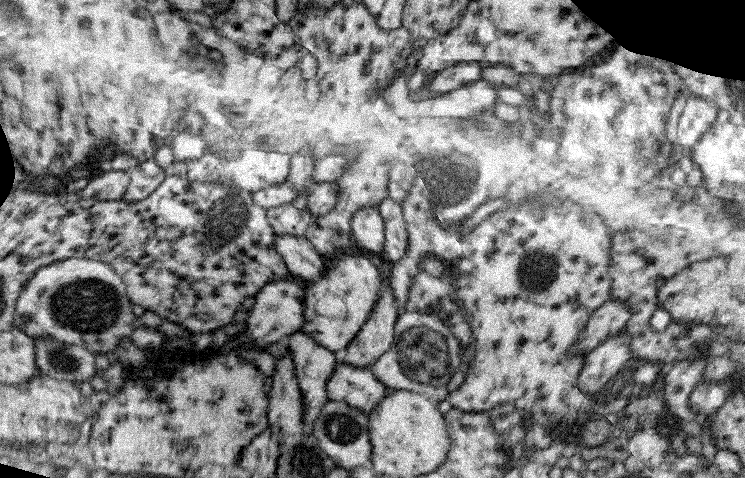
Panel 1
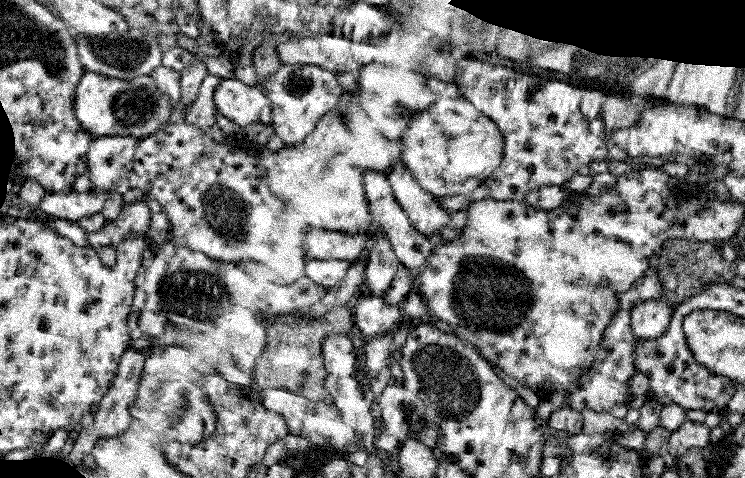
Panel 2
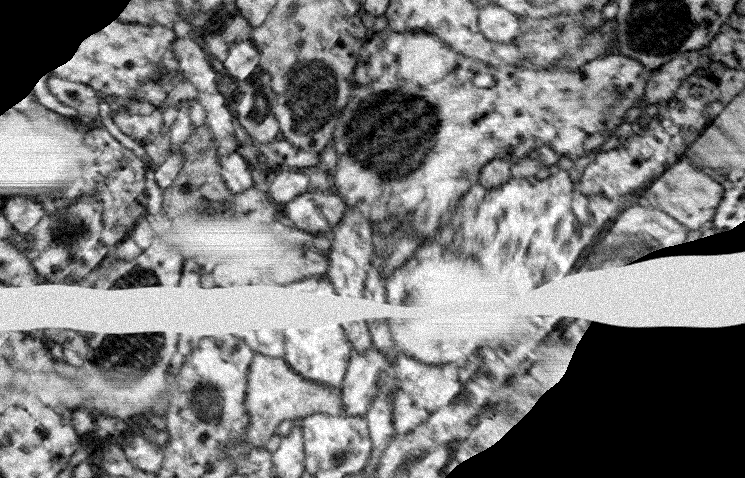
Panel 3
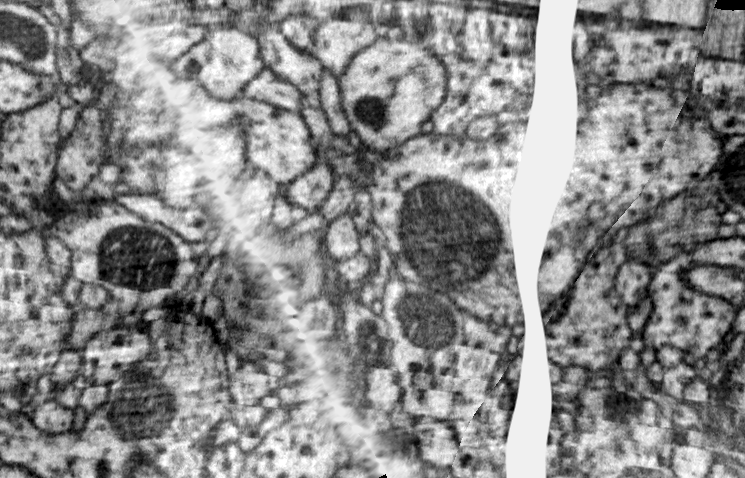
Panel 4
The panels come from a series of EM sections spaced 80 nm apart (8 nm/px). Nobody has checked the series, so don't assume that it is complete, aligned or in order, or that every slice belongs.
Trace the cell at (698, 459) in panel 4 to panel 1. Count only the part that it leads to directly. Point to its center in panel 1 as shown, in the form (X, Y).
(697, 115)

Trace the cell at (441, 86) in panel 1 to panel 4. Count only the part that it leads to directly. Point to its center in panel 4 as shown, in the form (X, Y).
(383, 392)

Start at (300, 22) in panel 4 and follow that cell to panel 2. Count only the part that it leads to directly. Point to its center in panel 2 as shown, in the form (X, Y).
(376, 82)

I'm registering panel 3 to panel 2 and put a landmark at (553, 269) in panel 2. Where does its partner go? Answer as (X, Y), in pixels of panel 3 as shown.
(459, 114)

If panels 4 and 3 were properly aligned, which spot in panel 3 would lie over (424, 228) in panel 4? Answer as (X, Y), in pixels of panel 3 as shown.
(376, 150)

